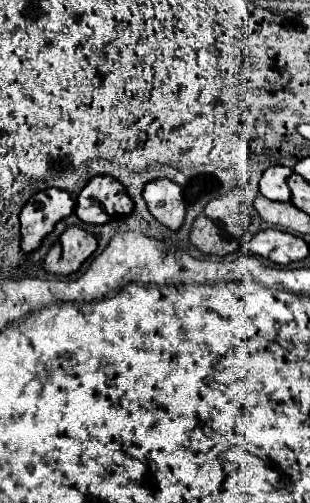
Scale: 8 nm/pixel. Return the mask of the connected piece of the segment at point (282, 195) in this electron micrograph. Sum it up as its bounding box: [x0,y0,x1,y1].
[259,166,291,202]

